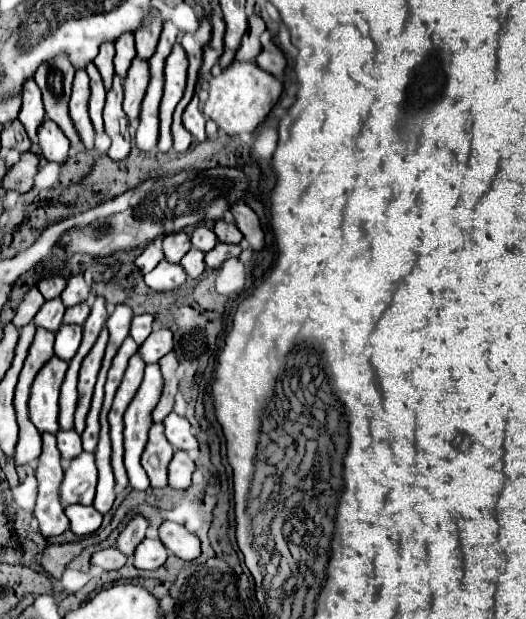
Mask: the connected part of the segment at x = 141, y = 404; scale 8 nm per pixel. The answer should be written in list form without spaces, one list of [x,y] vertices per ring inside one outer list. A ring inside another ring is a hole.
[[[147,365],[143,383],[139,385],[133,401],[125,411],[125,469],[129,485],[133,489],[147,489],[149,477],[139,459],[147,443],[147,431],[151,427],[151,411],[155,409],[163,389],[163,377],[159,365]]]

